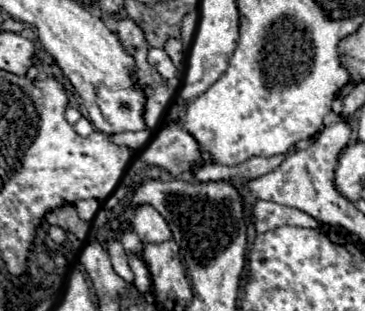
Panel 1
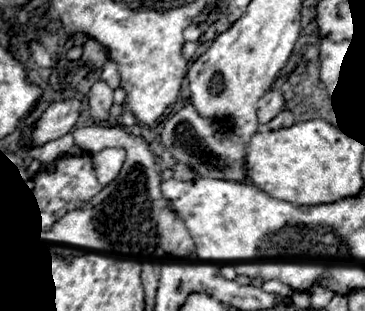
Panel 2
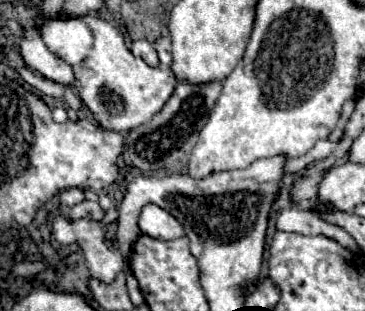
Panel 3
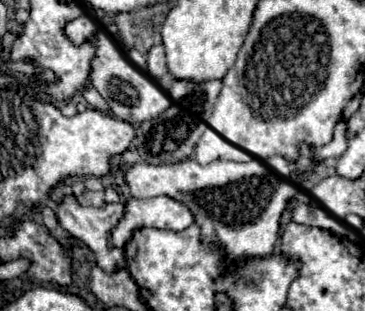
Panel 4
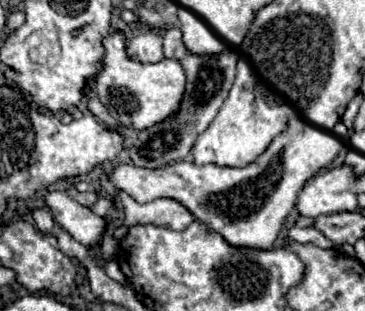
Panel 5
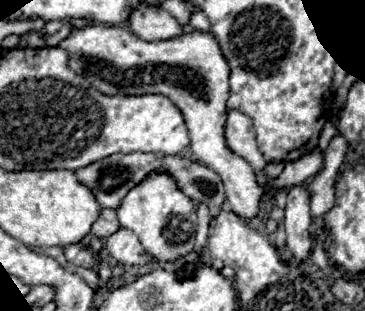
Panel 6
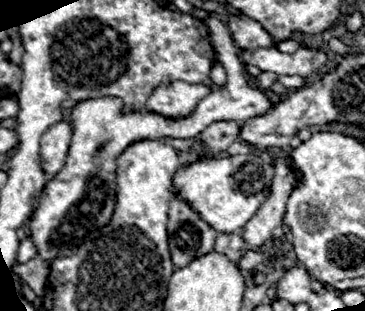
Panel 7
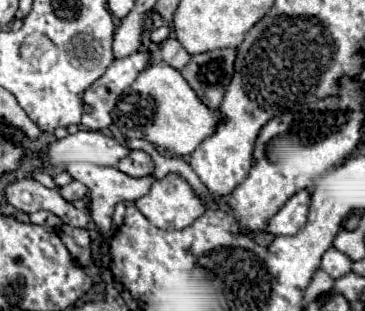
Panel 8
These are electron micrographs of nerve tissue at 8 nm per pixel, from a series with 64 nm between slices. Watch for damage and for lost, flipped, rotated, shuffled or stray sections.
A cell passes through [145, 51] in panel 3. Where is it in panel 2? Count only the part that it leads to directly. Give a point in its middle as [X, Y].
[270, 105]

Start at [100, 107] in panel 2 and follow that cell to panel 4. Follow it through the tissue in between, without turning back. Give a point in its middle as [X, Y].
[90, 198]

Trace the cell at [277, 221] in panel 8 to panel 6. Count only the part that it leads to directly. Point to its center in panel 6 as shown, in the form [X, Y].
[151, 24]

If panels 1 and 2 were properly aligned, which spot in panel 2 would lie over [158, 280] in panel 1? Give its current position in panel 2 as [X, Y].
[53, 185]

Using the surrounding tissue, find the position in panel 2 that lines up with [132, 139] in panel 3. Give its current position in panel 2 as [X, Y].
[185, 118]

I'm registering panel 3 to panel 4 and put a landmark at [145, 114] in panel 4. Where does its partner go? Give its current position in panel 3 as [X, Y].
[136, 124]

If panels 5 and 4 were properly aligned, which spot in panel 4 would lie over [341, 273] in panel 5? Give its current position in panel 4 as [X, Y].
[346, 267]

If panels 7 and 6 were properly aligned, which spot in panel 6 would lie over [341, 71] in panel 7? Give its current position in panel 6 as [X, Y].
[300, 292]

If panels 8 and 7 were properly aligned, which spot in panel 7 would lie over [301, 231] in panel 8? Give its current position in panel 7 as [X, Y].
[45, 129]

